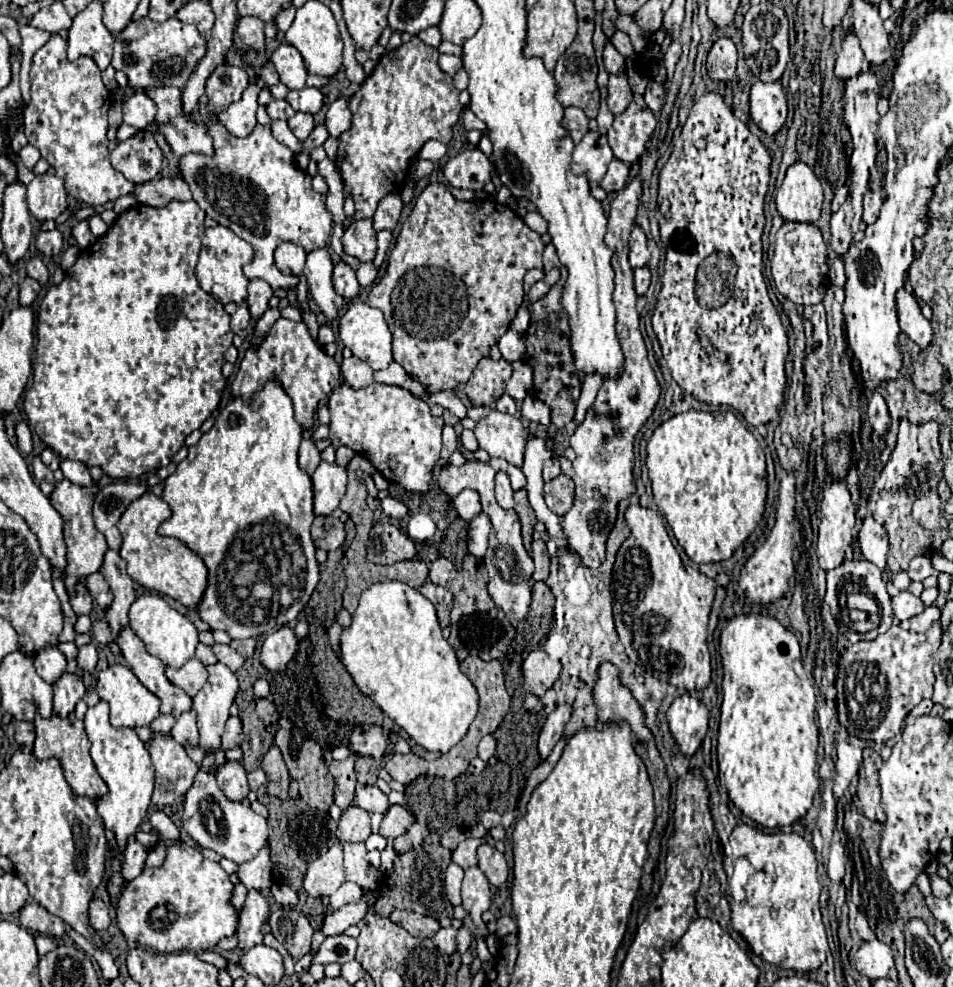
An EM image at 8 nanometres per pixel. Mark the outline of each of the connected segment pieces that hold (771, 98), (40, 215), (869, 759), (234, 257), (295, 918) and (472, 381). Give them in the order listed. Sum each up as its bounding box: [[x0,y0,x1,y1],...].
[[751,82,787,136],[27,174,67,220],[857,748,885,822],[197,226,253,304],[269,908,313,960],[465,358,511,406]]

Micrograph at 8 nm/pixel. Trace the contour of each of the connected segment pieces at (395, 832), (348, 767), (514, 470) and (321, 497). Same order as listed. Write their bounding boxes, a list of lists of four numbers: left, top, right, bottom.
[[379,806,415,840],[329,754,357,810],[507,466,525,490],[311,462,347,516]]

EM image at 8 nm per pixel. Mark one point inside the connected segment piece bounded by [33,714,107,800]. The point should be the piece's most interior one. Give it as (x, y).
(58, 738)

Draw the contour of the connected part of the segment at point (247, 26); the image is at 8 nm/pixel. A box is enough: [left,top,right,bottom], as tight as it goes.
[235,16,265,50]

